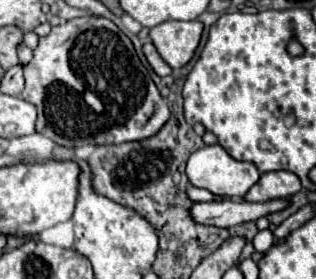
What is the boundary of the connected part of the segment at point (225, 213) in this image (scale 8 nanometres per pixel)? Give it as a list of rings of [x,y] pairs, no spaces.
[[[213,200],[213,202],[193,202],[191,218],[197,224],[211,224],[219,228],[229,228],[241,222],[259,220],[269,212],[277,212],[289,206],[287,200],[269,202],[247,202],[247,200]]]

